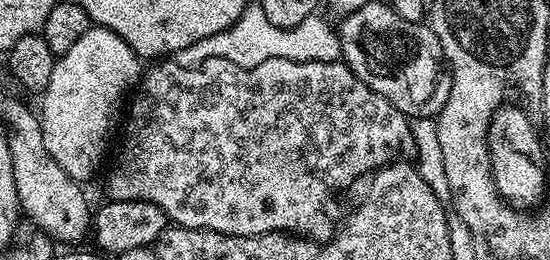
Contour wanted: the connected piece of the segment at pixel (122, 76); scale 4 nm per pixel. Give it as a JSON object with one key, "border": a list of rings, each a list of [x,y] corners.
{"border":[[[103,28],[88,30],[86,36],[82,36],[82,40],[74,44],[74,48],[70,48],[70,52],[57,57],[54,72],[50,72],[50,82],[39,95],[38,117],[42,140],[46,142],[46,152],[54,156],[58,168],[62,168],[62,172],[66,172],[74,181],[84,184],[87,183],[87,178],[95,176],[96,169],[108,150],[108,133],[115,128],[116,121],[117,126],[121,121],[126,95],[142,77],[140,66],[142,59],[130,48],[130,44],[126,44],[126,40],[122,40],[114,32]]]}

